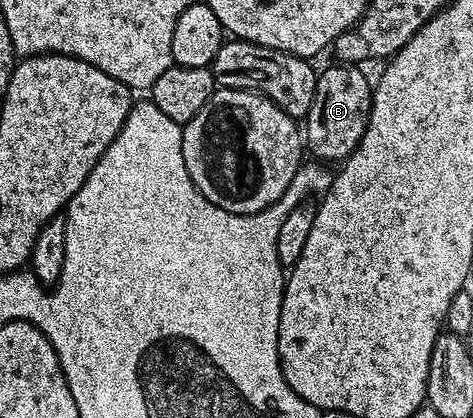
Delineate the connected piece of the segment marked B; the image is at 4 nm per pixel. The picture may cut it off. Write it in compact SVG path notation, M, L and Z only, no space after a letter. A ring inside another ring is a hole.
M335 62L332 63L332 68L327 68L320 71L317 75L317 90L313 94L313 106L309 106L309 114L305 118L305 144L306 147L309 149L310 155L311 152L316 161L319 162L328 162L327 160L336 160L336 162L342 162L347 159L348 156L353 154L353 150L356 146L359 145L361 142L361 138L365 134L365 126L369 122L369 114L371 113L371 94L373 91L373 84L372 81L367 81L367 76L365 73L362 72L362 67L359 66L352 66L346 62Z

